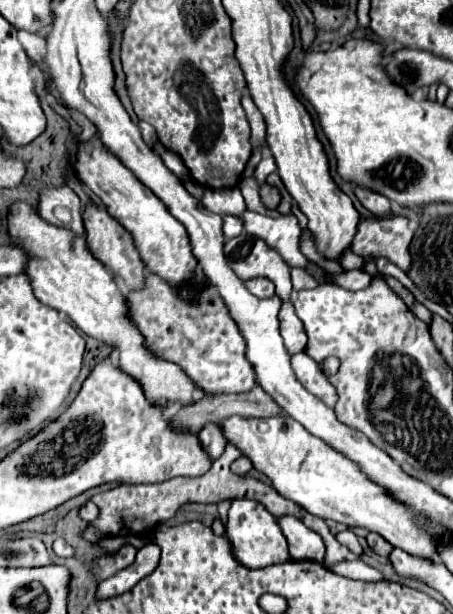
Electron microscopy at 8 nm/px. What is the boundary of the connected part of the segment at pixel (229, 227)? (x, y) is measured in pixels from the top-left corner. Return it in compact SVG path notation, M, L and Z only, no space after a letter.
M224 216L224 236L226 236L228 240L234 238L234 236L238 236L242 230L244 230L244 228L242 228L242 222L240 222L238 218L234 218L234 216Z

